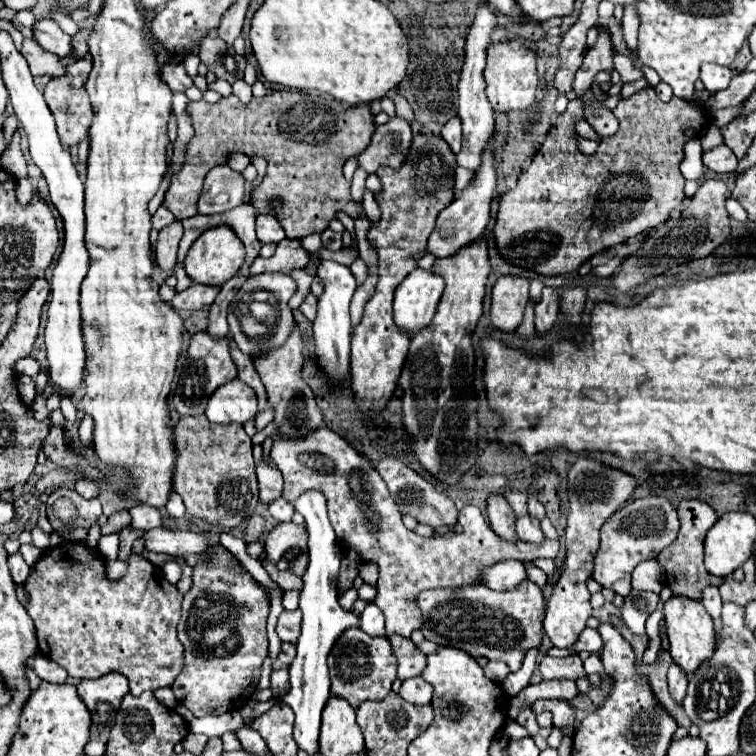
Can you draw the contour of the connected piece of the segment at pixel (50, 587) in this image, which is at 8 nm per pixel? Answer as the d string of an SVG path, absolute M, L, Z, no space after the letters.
M79 541L77 547L73 547L73 543L63 543L41 555L37 565L31 569L27 589L31 595L27 613L37 629L39 651L67 669L71 677L95 679L109 671L119 671L127 675L131 693L141 695L143 691L171 687L177 675L183 671L185 651L177 637L183 595L165 579L161 567L149 563L145 557L133 553L127 575L119 581L109 581L105 575L103 557L97 551L87 549L83 541Z

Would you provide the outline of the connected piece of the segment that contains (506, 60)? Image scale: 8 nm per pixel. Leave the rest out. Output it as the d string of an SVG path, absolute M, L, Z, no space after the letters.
M519 41L507 43L491 43L487 51L487 67L485 67L485 95L491 103L493 111L497 113L511 113L511 111L527 111L535 105L535 95L539 89L539 73L537 73L537 59L535 51Z

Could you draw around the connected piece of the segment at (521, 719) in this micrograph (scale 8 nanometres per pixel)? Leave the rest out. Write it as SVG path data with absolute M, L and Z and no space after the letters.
M523 709L523 711L519 713L519 717L517 717L517 723L521 723L521 725L529 731L531 737L537 735L537 731L539 731L539 725L537 725L537 721L535 721L535 713L533 713L531 709Z

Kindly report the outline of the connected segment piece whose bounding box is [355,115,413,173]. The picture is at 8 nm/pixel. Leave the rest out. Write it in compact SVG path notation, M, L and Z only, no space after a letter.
M395 115L385 125L379 125L375 129L371 145L355 159L367 173L375 173L379 165L399 167L401 159L405 157L405 151L409 151L411 139L413 139L411 123Z

